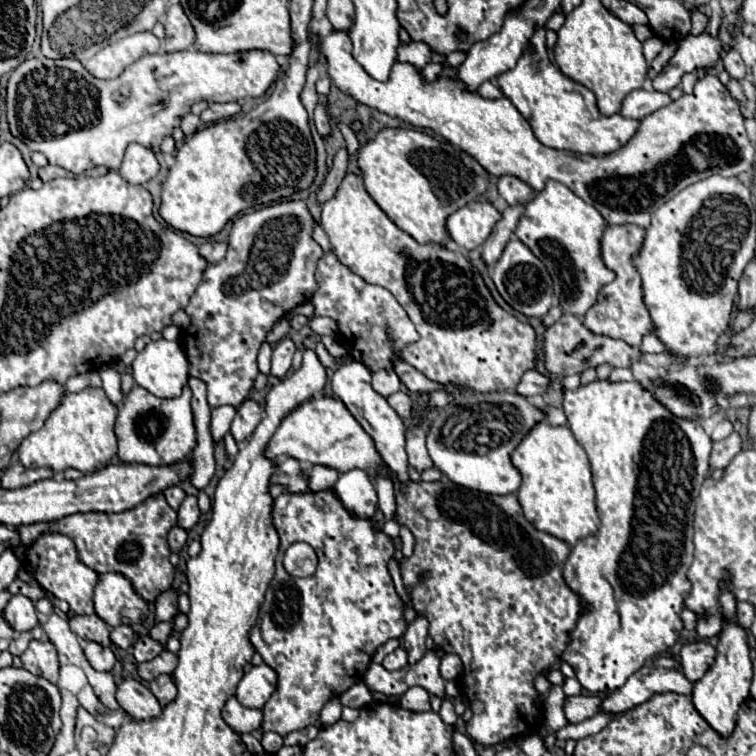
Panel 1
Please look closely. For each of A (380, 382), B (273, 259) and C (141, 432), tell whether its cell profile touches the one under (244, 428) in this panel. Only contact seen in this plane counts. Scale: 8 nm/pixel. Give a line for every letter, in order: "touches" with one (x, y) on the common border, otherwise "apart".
A: apart
B: touches (243, 401)
C: apart

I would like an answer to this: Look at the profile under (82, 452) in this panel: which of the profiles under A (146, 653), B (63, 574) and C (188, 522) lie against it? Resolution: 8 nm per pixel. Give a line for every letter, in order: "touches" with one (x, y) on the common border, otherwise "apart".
A: apart
B: apart
C: apart

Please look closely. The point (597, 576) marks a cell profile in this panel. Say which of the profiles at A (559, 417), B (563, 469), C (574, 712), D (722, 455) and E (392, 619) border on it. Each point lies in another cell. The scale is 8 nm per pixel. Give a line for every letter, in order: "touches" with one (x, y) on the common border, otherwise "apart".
A: touches (565, 415)
B: touches (592, 484)
C: touches (593, 694)
D: touches (709, 456)
E: apart

